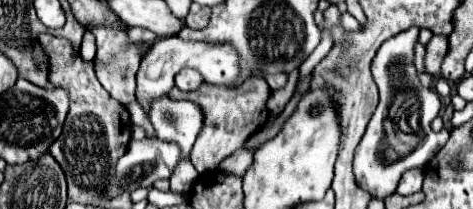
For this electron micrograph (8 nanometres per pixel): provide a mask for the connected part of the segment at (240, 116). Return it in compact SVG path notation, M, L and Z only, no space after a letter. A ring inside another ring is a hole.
M253 77L253 79L245 81L243 87L237 91L231 91L229 87L211 85L211 83L209 85L203 83L193 93L183 93L179 89L171 89L171 93L169 93L171 99L195 101L203 111L203 127L201 127L197 141L193 145L193 151L191 151L191 161L201 175L211 173L211 167L217 169L225 157L229 157L231 153L241 149L243 143L253 133L257 133L259 129L265 127L265 123L269 119L269 111L267 111L269 95L271 95L271 89L267 87L267 81L261 77Z

